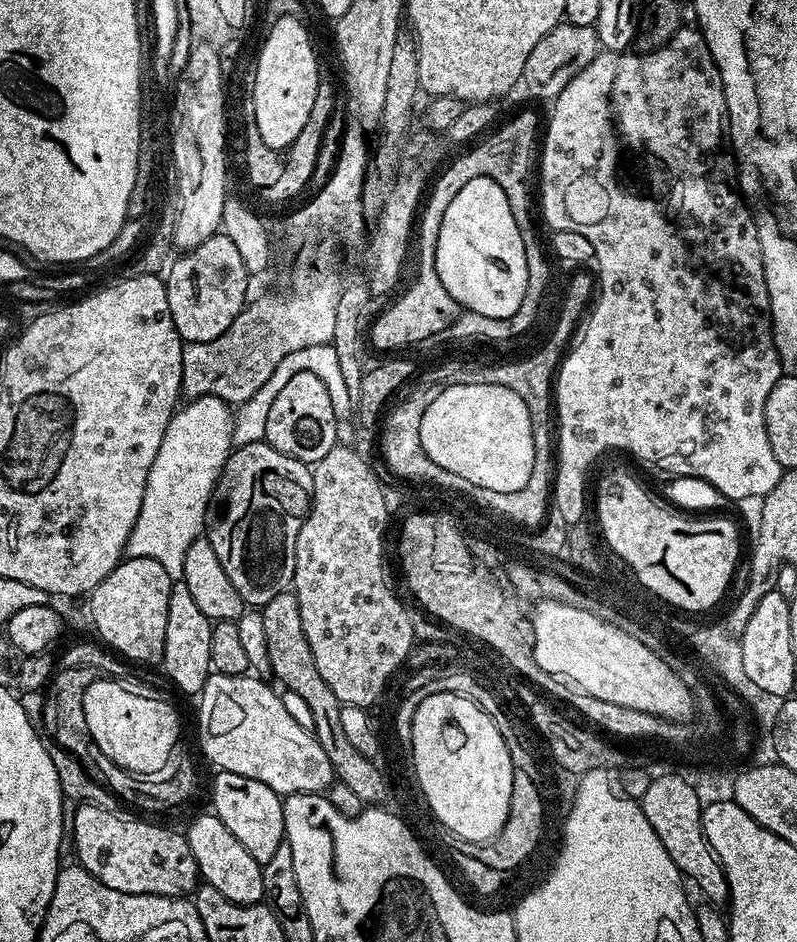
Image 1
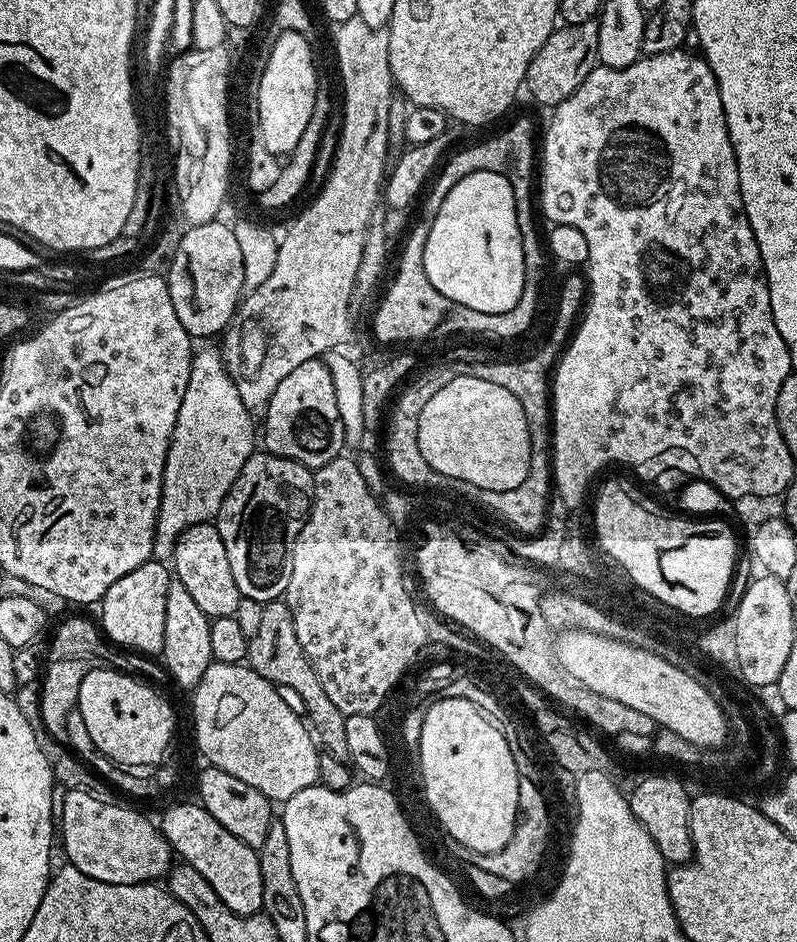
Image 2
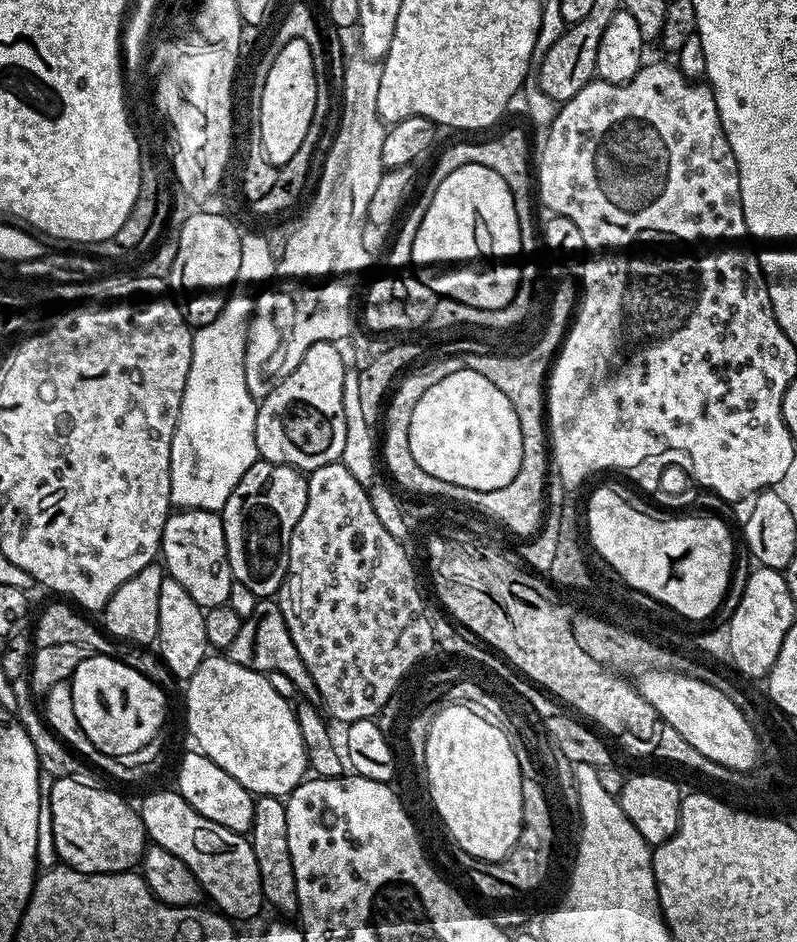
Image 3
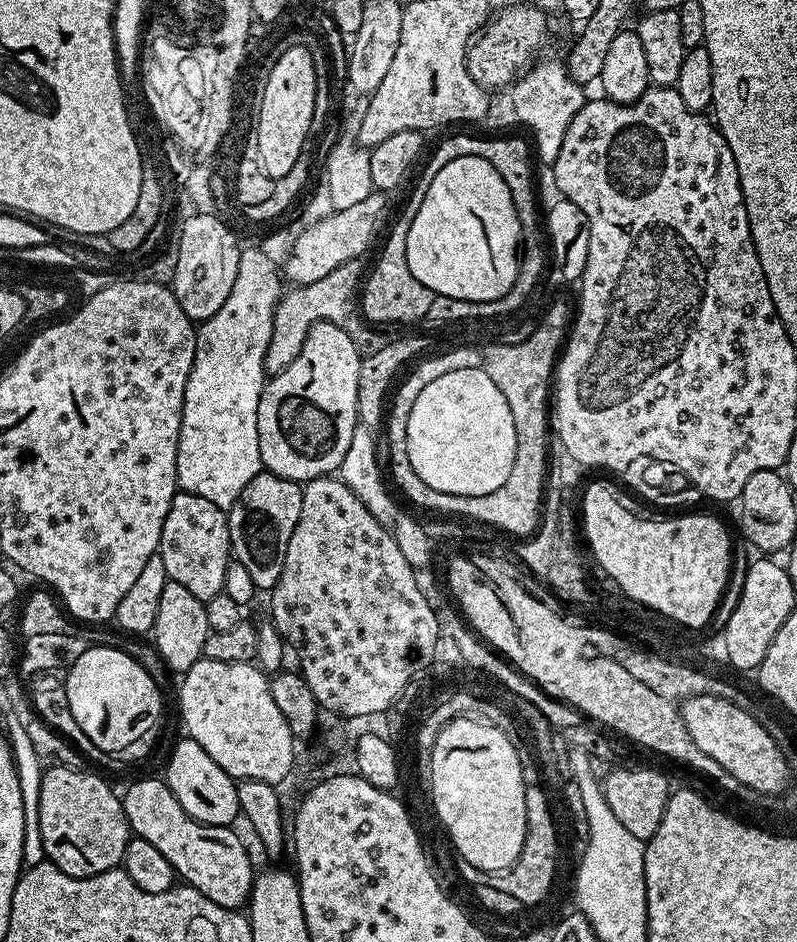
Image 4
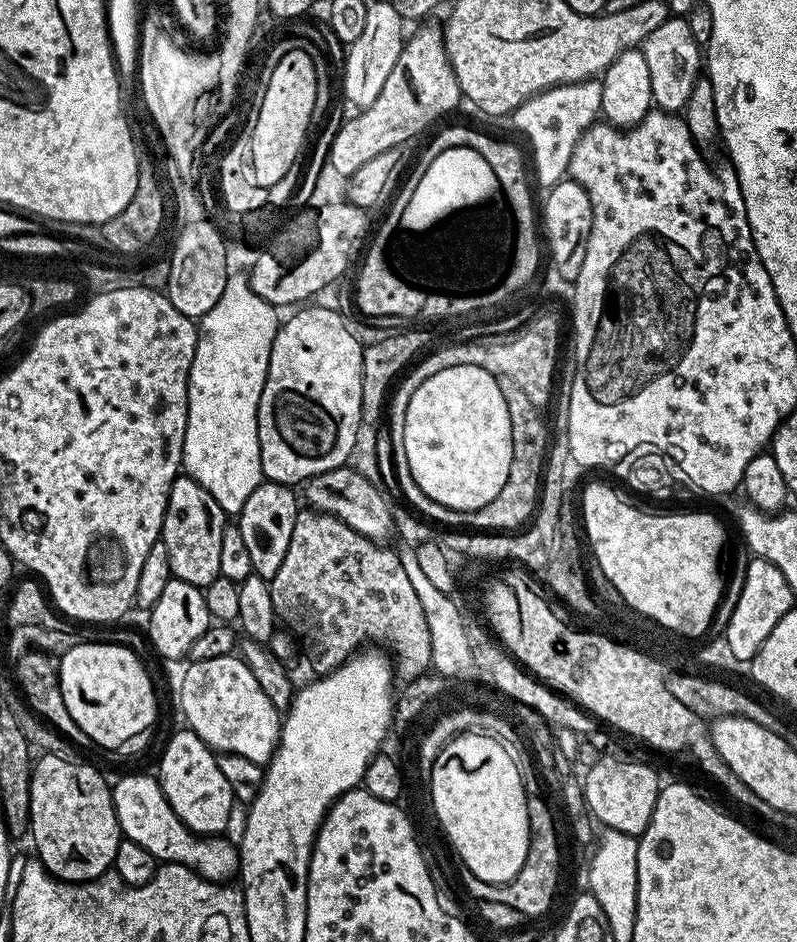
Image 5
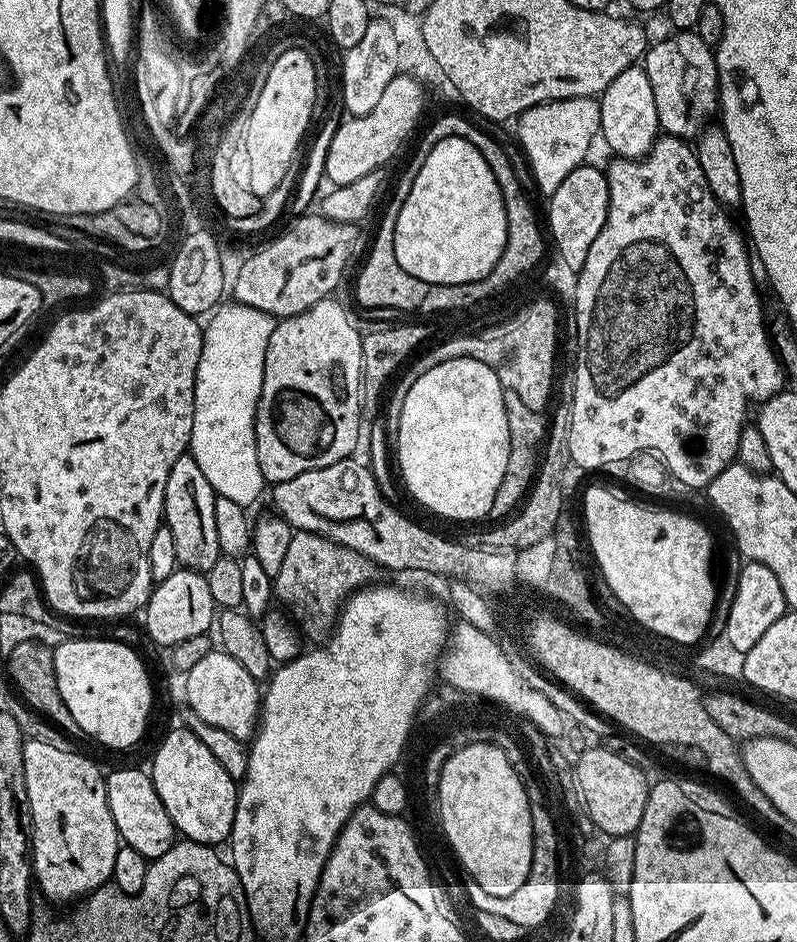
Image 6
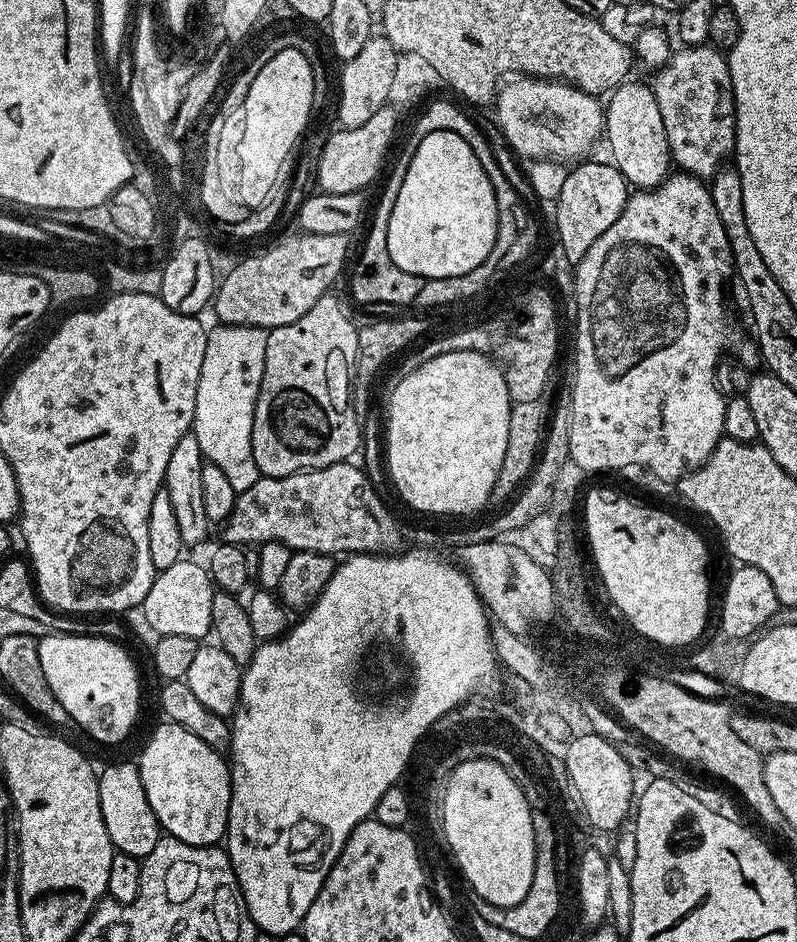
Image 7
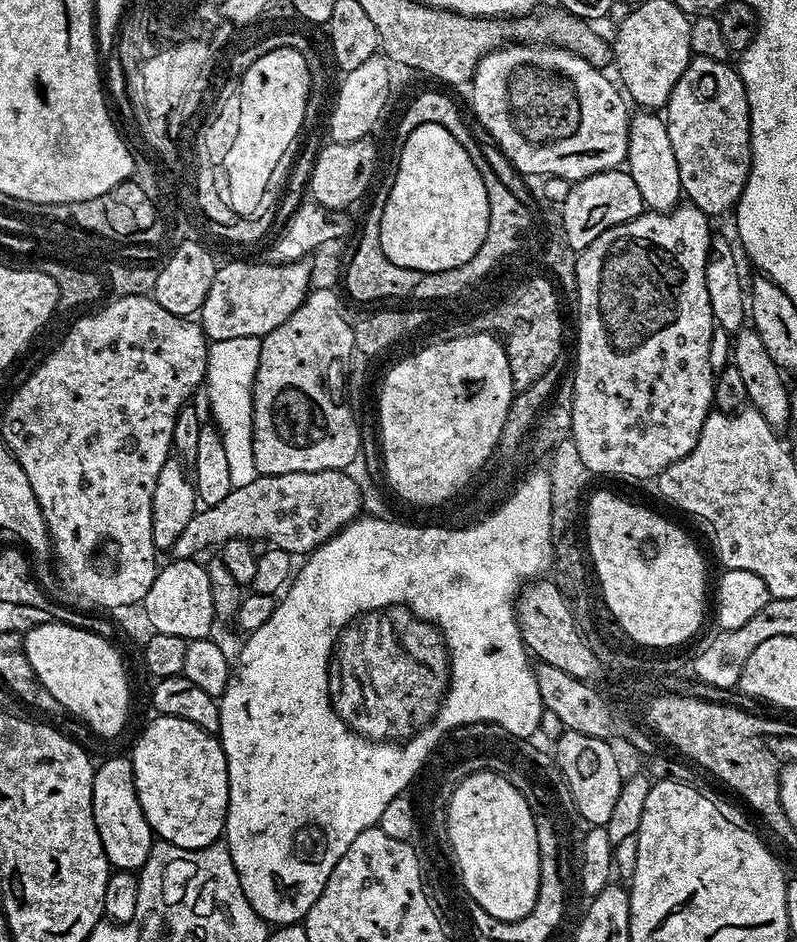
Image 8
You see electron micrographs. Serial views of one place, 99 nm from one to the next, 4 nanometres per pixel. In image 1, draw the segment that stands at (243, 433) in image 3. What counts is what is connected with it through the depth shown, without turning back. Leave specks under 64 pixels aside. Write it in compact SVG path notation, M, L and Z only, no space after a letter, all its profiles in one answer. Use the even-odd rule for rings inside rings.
M198 396L187 403L168 423L158 458L150 468L138 522L124 547L125 557L154 558L154 562L162 562L174 582L183 581L186 552L205 531L212 492L234 449L234 412L225 400Z

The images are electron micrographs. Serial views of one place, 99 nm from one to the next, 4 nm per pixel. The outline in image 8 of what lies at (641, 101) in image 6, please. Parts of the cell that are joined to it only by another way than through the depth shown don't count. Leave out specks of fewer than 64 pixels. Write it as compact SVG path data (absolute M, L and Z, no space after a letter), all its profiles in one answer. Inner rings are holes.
M640 110L628 122L628 158L626 171L642 194L642 202L649 212L670 212L681 203L678 178L678 158L670 146L670 134L663 115L652 110Z

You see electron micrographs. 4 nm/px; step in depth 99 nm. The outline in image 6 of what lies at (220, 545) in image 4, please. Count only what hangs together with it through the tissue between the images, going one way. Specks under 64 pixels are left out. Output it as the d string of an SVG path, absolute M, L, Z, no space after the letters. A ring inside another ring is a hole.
M185 454L174 462L170 478L166 478L164 495L164 524L173 535L174 547L177 549L179 565L192 572L207 573L214 562L220 560L218 546L218 526L214 522L214 502L217 495L212 491L206 474L198 467L198 462L190 454Z

